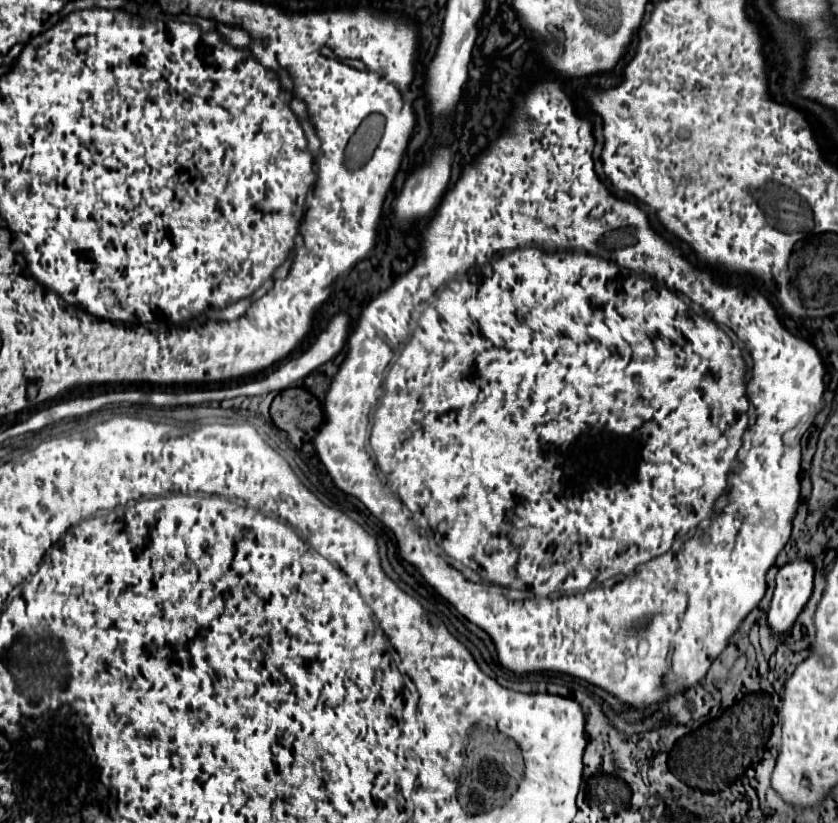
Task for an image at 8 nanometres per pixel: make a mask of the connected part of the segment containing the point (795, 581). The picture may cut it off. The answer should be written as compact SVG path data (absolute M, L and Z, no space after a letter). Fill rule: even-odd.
M797 559L777 573L777 587L769 609L769 629L773 635L789 635L799 613L807 605L813 591L813 563Z

